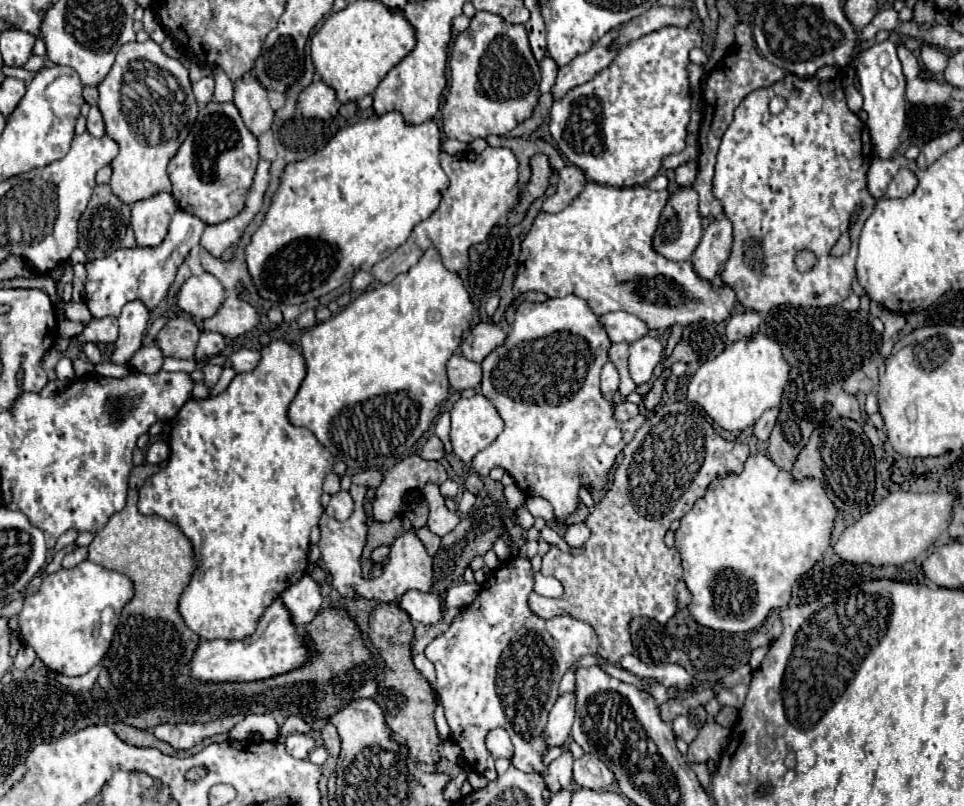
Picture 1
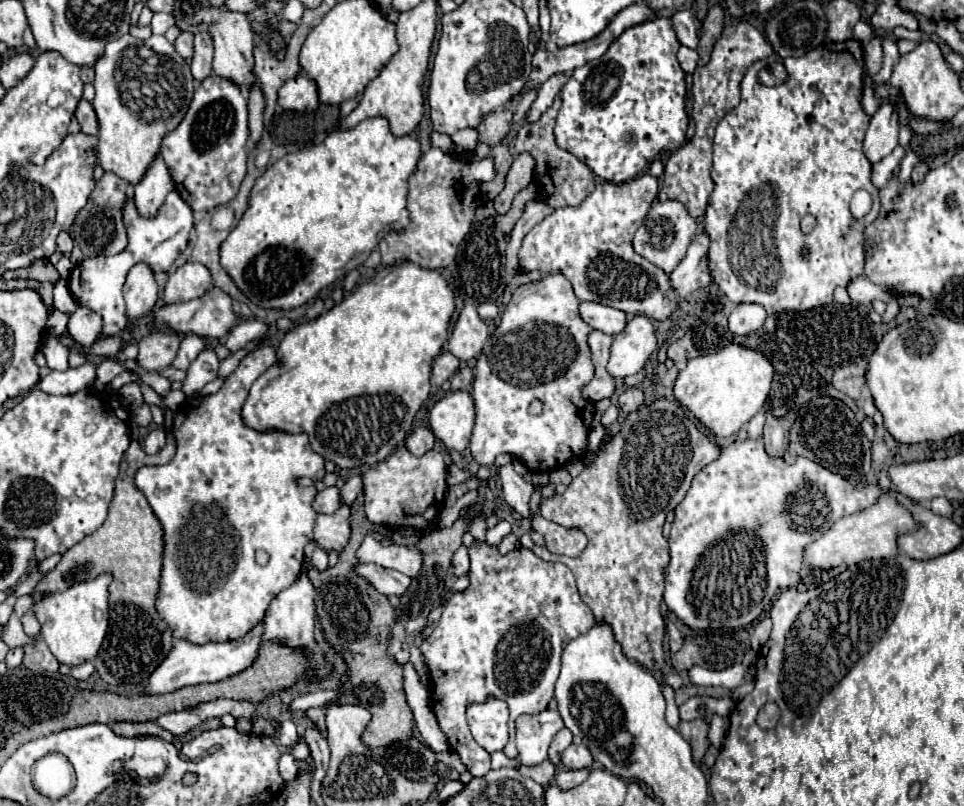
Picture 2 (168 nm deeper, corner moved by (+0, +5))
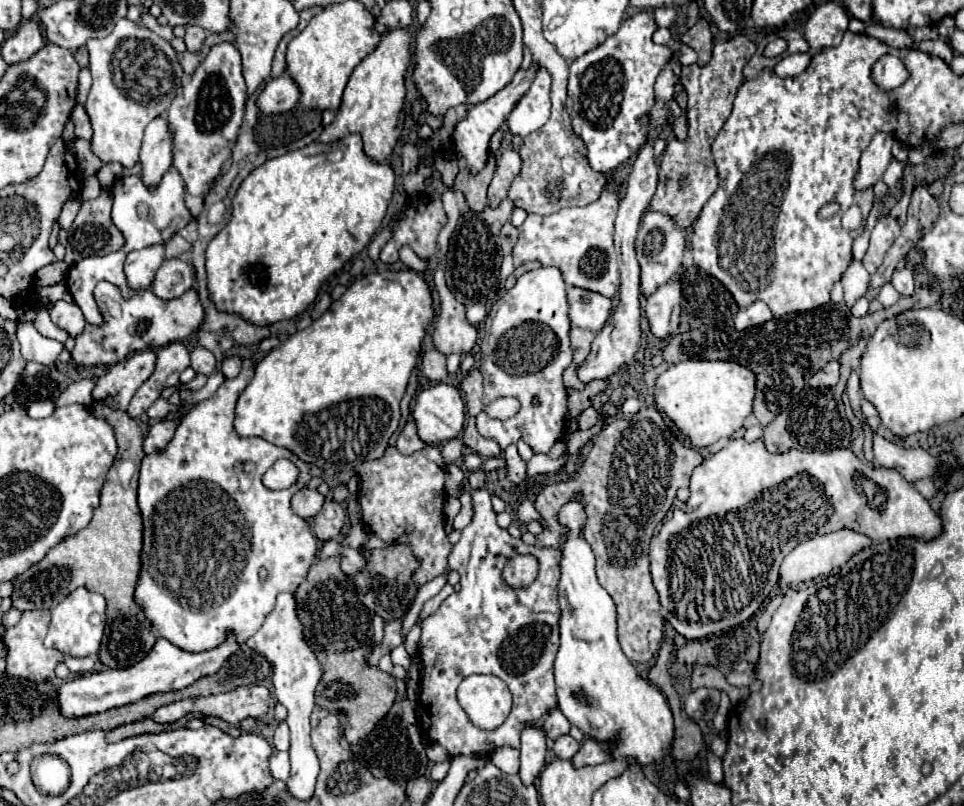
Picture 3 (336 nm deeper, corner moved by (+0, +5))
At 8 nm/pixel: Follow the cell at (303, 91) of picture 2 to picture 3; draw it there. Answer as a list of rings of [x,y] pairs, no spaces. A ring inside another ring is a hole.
[[[283,73],[281,77],[271,79],[263,87],[257,105],[263,113],[283,113],[297,107],[299,99],[301,99],[299,85],[293,81],[289,73]]]

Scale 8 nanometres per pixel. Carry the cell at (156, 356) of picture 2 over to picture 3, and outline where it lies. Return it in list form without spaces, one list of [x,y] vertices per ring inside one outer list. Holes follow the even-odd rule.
[[[145,349],[111,367],[109,373],[97,379],[97,387],[93,391],[95,401],[101,401],[109,407],[127,409],[135,391],[151,377],[151,371],[155,371],[155,355],[155,351]]]

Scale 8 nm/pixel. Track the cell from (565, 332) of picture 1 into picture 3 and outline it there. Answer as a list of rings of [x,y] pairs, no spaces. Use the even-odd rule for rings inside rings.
[[[541,267],[521,275],[513,289],[509,289],[489,311],[485,321],[485,337],[481,341],[481,363],[479,371],[483,375],[483,403],[489,405],[499,397],[517,397],[521,401],[521,409],[513,419],[499,421],[491,419],[485,411],[481,411],[475,419],[479,435],[493,439],[499,443],[501,451],[507,445],[515,445],[523,439],[533,453],[549,453],[549,449],[559,441],[565,433],[567,421],[567,389],[563,385],[563,371],[571,365],[571,319],[567,307],[567,291],[561,271],[557,267]],[[533,399],[539,399],[539,407],[533,405]]]

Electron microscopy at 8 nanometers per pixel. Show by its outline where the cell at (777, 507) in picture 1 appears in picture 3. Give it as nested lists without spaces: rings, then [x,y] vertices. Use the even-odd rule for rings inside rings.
[[[733,439],[727,447],[723,447],[721,451],[717,451],[715,455],[707,457],[699,467],[695,467],[693,475],[691,475],[691,485],[689,485],[691,497],[687,501],[687,509],[685,511],[673,511],[671,517],[667,517],[663,521],[663,527],[659,531],[659,535],[655,535],[651,539],[651,547],[649,547],[649,561],[651,561],[651,575],[653,575],[653,585],[659,593],[661,599],[661,617],[667,619],[673,629],[677,633],[681,633],[687,639],[701,639],[731,627],[737,627],[739,623],[751,619],[751,615],[761,607],[761,603],[771,595],[773,589],[777,589],[777,581],[779,581],[779,567],[783,563],[783,557],[793,551],[801,541],[807,541],[811,537],[825,535],[831,531],[839,531],[839,529],[853,529],[859,531],[867,537],[871,537],[873,541],[891,541],[891,539],[901,539],[903,535],[919,535],[919,539],[935,539],[935,535],[939,535],[939,515],[929,507],[927,499],[923,499],[913,485],[909,485],[897,471],[893,469],[883,469],[883,467],[873,467],[871,463],[861,461],[857,455],[853,455],[849,449],[833,449],[829,453],[817,453],[817,451],[799,451],[799,449],[791,449],[787,455],[775,455],[769,453],[763,447],[763,441],[757,439],[753,443],[745,441],[745,439]]]

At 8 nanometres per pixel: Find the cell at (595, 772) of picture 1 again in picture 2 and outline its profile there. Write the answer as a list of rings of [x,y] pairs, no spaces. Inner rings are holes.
[[[571,743],[561,755],[561,763],[565,767],[591,767],[593,765],[593,755],[583,743],[581,745]]]

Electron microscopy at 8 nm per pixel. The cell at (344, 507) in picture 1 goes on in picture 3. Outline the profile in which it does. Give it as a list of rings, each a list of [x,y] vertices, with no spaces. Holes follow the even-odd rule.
[[[303,489],[303,491],[297,491],[291,499],[291,505],[293,505],[293,511],[303,517],[303,519],[311,519],[315,517],[321,509],[323,509],[323,503],[325,503],[325,495],[321,495],[317,489]]]

